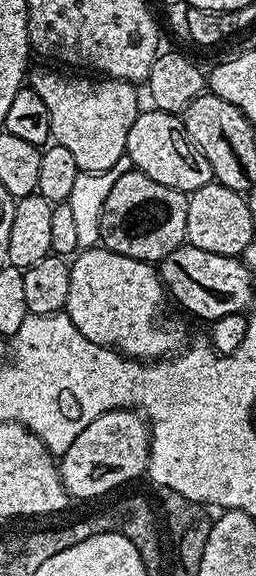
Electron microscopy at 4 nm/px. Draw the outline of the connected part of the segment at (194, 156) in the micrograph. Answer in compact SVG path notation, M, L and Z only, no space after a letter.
M141 111L134 126L130 126L126 156L129 161L132 159L131 167L135 171L154 178L154 182L162 182L162 186L170 186L185 194L197 192L214 180L210 162L187 136L181 117L171 112Z

